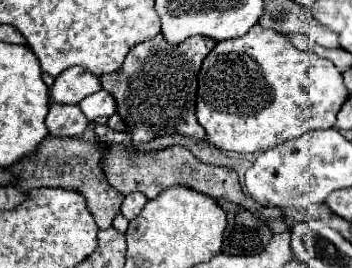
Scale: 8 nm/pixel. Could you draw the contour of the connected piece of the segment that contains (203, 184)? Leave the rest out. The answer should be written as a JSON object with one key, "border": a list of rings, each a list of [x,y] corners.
{"border":[[[112,145],[106,149],[102,169],[108,175],[108,181],[114,189],[120,193],[132,193],[132,191],[142,191],[148,199],[156,199],[164,189],[174,187],[174,185],[184,185],[188,189],[194,189],[198,193],[206,193],[208,197],[220,197],[232,203],[238,203],[240,207],[248,209],[254,213],[254,217],[264,219],[270,227],[272,233],[284,233],[288,231],[288,225],[282,219],[282,211],[278,207],[262,207],[254,199],[246,197],[240,189],[238,175],[230,167],[216,167],[216,165],[206,165],[198,161],[186,147],[174,145],[166,147],[160,151],[130,151],[124,145]]]}

